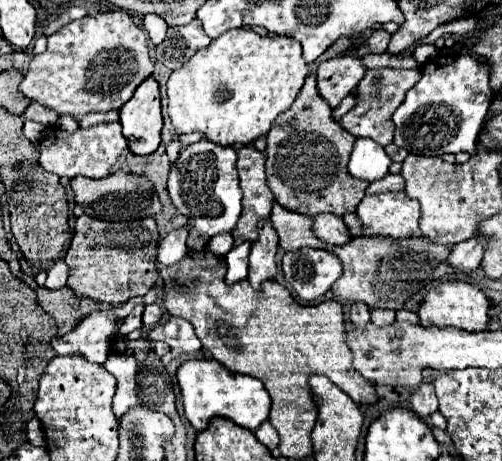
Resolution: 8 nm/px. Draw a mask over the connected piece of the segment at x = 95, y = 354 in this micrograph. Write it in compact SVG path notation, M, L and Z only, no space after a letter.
M153 288L149 294L131 298L123 306L111 308L109 312L95 310L73 332L61 338L55 338L51 346L59 356L77 354L77 356L83 356L85 360L91 360L93 364L105 364L109 356L109 348L111 348L111 334L117 328L115 320L125 318L135 308L135 304L153 304L157 302L157 298L159 298L159 292L157 288Z

